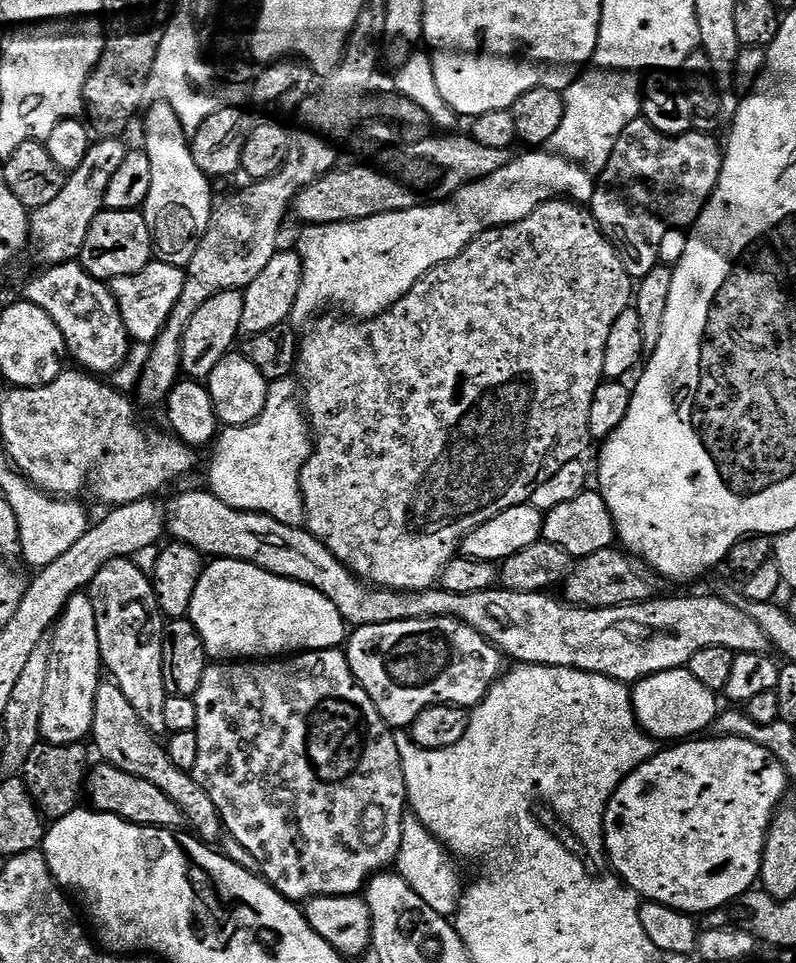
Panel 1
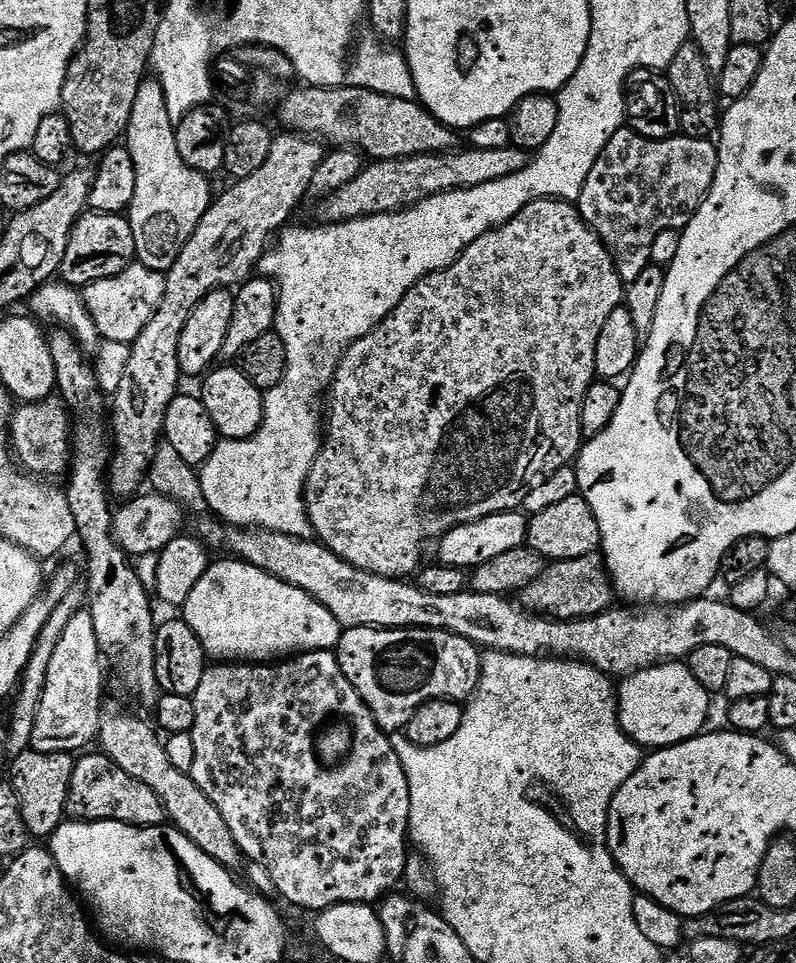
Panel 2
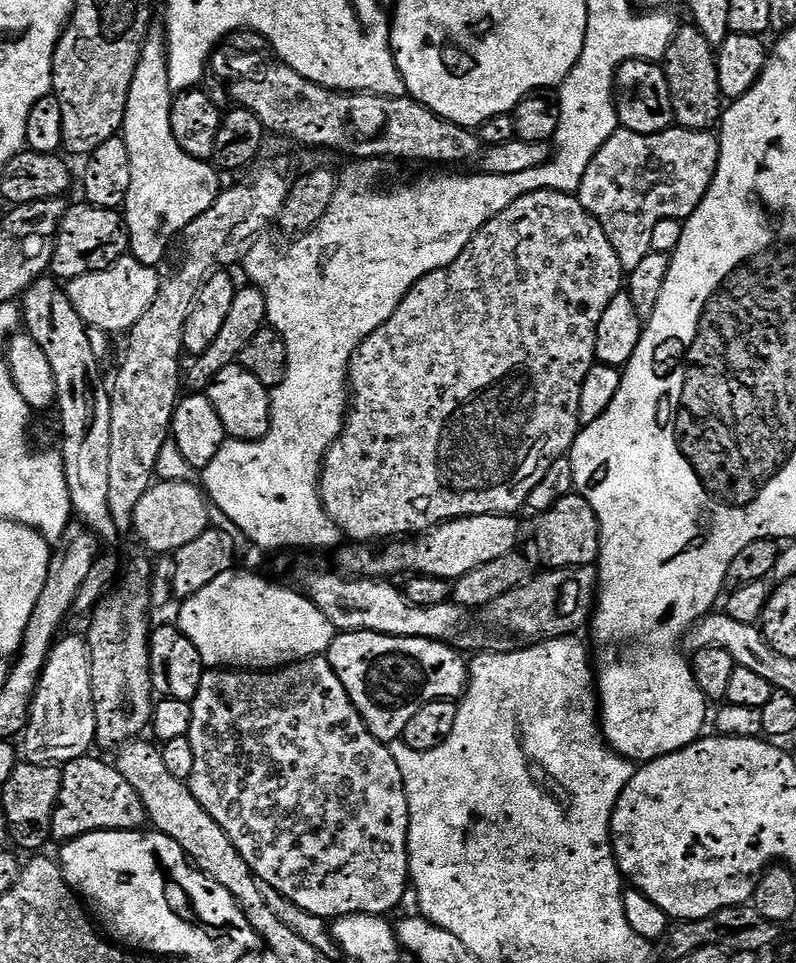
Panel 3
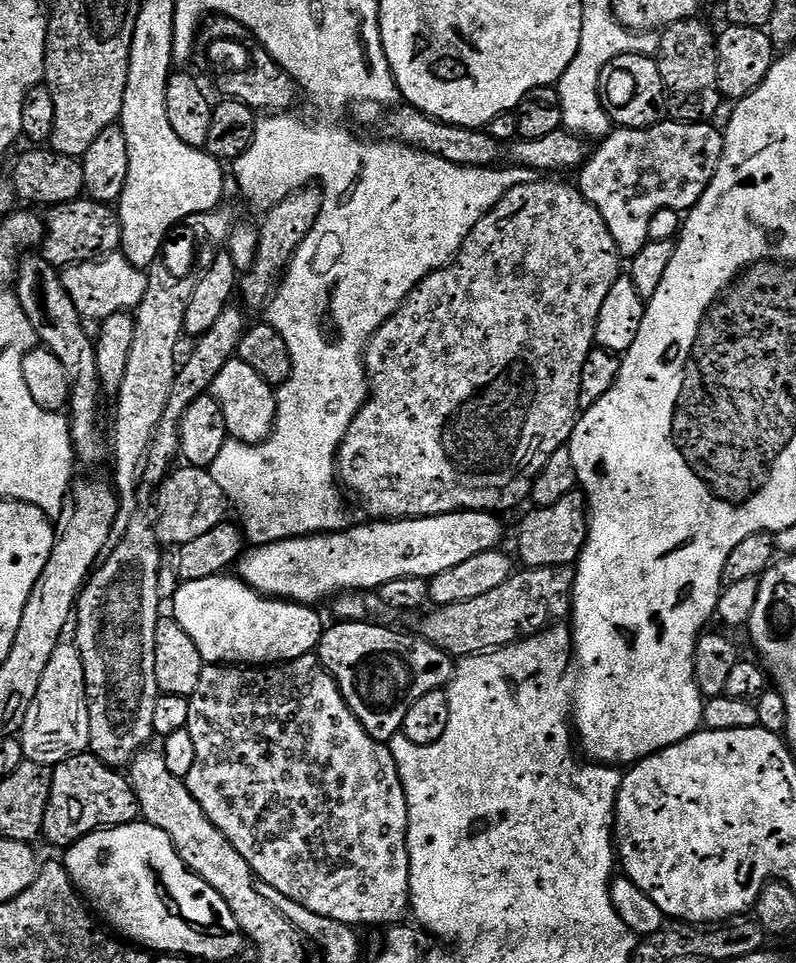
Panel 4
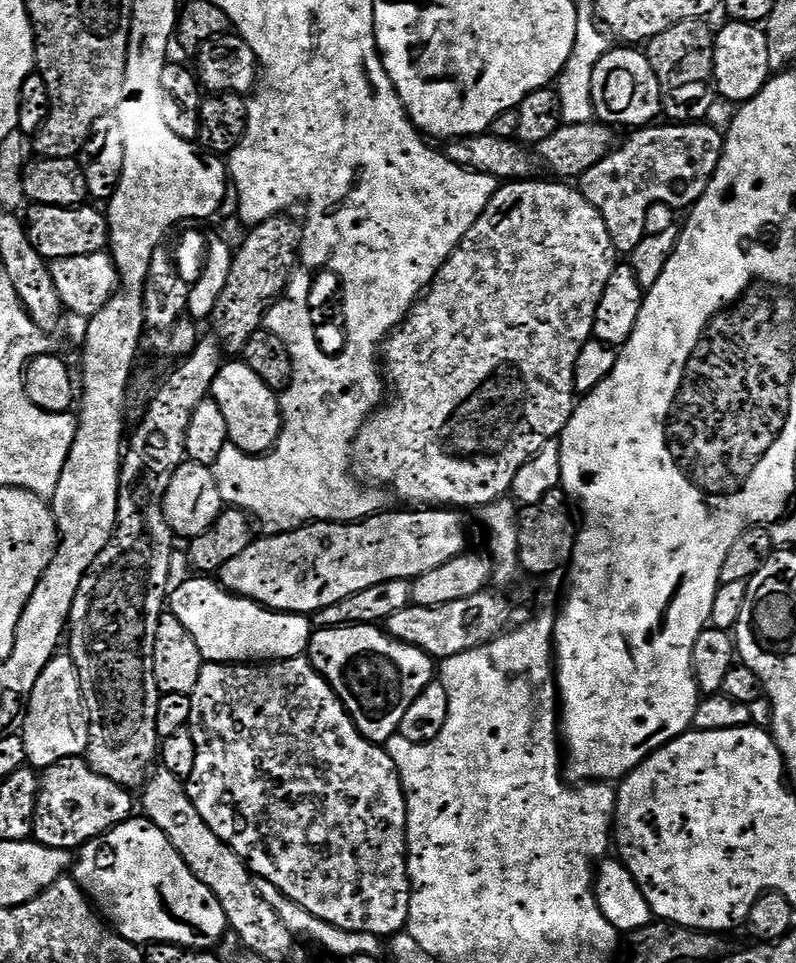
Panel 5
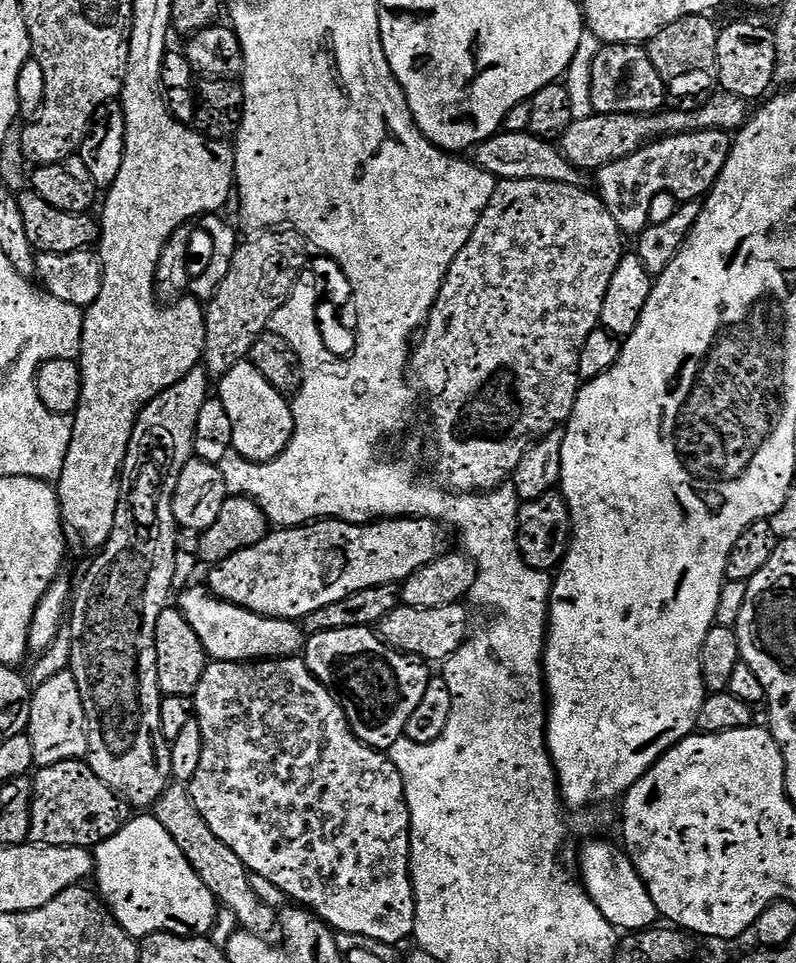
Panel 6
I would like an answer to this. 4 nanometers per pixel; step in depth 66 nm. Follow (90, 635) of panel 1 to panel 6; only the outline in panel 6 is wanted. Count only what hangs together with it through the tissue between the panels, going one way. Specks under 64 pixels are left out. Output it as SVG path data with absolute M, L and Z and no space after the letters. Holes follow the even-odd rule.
M71 671L58 672L35 685L26 708L26 733L33 746L33 765L40 768L87 757L88 729L84 707Z

